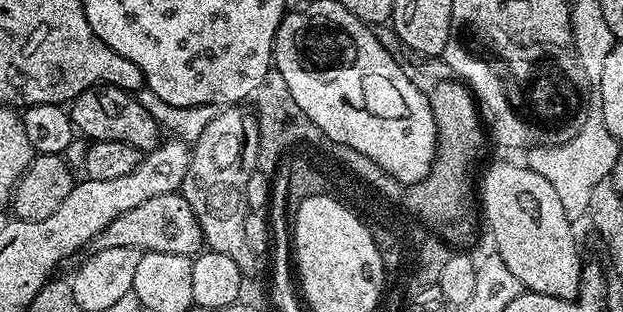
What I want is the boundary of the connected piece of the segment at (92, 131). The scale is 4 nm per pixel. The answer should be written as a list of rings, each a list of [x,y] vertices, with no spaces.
[[[100,84],[90,86],[80,92],[75,101],[70,103],[71,124],[82,137],[91,142],[101,140],[121,140],[125,144],[133,144],[141,152],[156,150],[161,141],[161,127],[145,108],[141,108],[138,97],[130,90],[122,90],[119,86]]]

